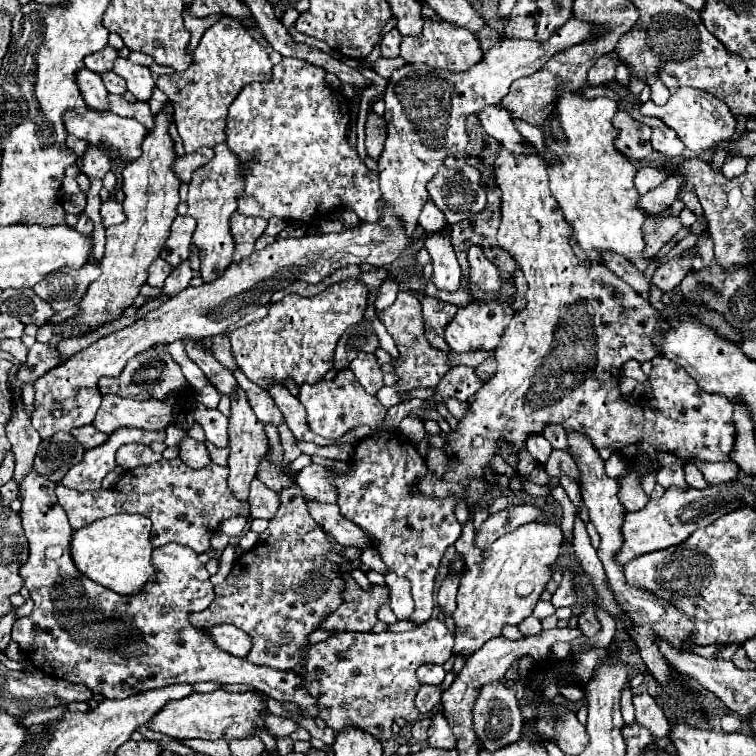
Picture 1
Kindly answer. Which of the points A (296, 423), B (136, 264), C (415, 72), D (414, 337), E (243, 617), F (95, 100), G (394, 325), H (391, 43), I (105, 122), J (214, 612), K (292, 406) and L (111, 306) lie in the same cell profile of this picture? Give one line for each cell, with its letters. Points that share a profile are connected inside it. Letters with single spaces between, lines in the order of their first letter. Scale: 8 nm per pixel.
A K
B L
C
D G
E J
F
H
I

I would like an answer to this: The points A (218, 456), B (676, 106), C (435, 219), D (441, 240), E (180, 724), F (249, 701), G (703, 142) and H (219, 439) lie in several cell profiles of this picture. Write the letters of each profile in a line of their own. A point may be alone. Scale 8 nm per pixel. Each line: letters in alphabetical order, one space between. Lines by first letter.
A
B G
C
D
E F
H

